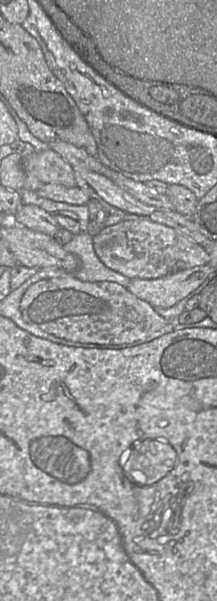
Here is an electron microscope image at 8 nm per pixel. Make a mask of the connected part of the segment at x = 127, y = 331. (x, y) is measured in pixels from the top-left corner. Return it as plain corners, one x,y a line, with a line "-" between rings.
67,272
32,284
21,298
20,311
25,322
49,334
73,342
93,344
135,346
134,342
152,335
169,323
149,303
133,295
126,287
109,281
85,282

